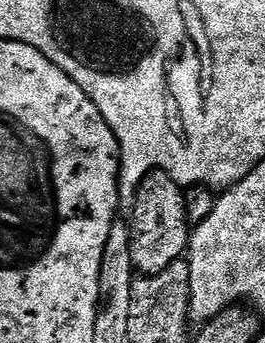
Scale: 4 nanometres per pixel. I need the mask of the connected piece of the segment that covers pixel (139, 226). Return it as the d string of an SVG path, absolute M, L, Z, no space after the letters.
M150 171L134 199L134 223L129 224L132 261L138 275L155 275L187 254L192 224L186 215L186 196L183 188L168 173Z

